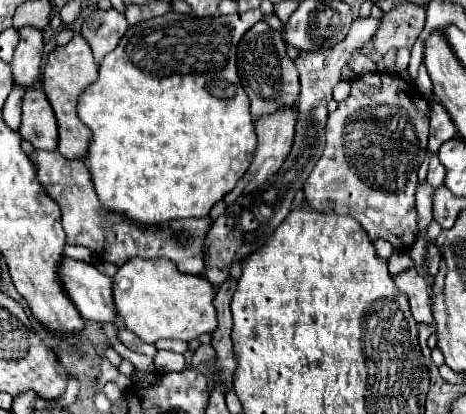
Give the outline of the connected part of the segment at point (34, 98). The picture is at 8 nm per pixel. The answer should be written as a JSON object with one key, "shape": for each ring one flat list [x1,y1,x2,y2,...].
{"shape":[[27,88,21,102,21,128,23,140,31,142,37,150,57,148,57,122,51,104,41,88]]}

